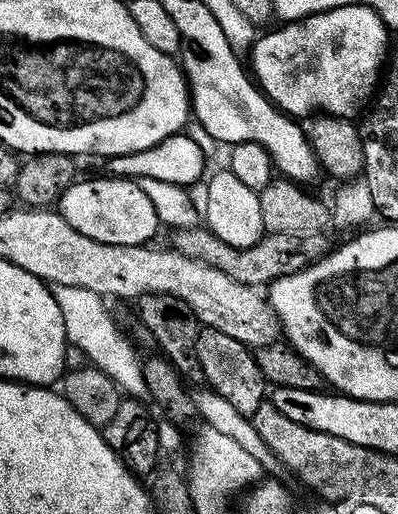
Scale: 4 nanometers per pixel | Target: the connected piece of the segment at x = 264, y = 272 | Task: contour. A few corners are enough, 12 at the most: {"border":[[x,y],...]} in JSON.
{"border":[[206,225],[173,232],[173,250],[265,288],[329,255],[322,231],[266,233],[248,248]]}

